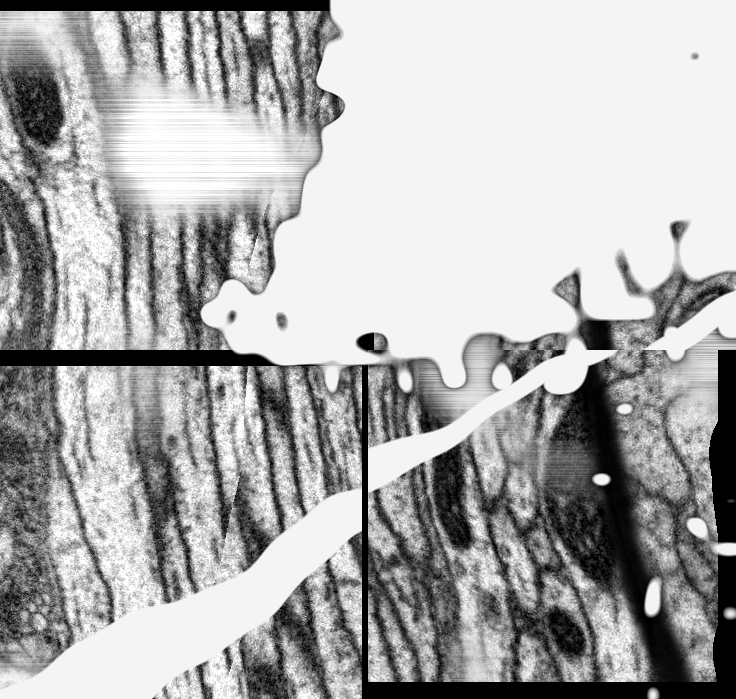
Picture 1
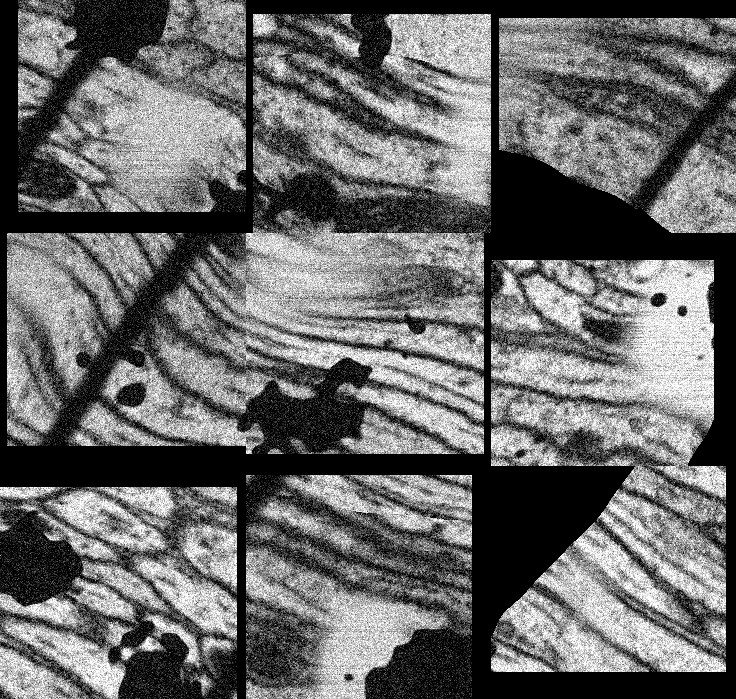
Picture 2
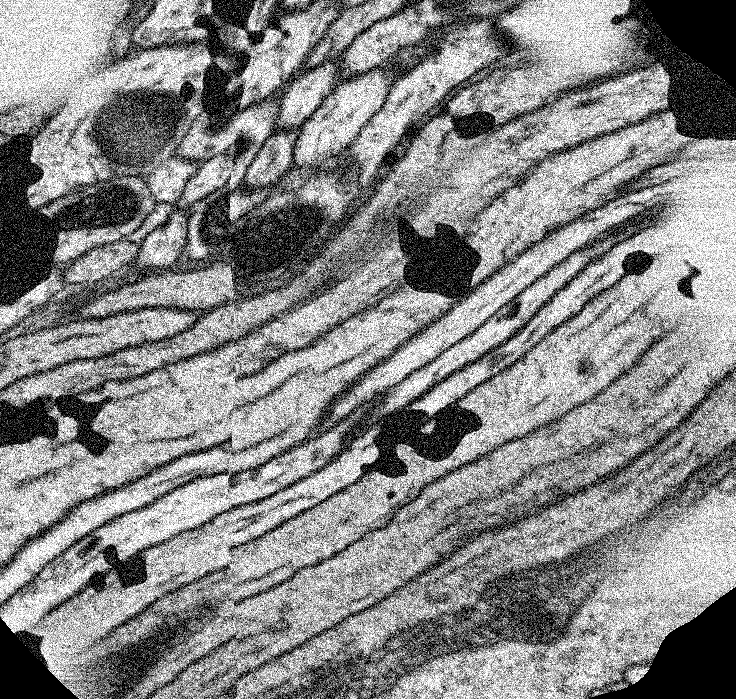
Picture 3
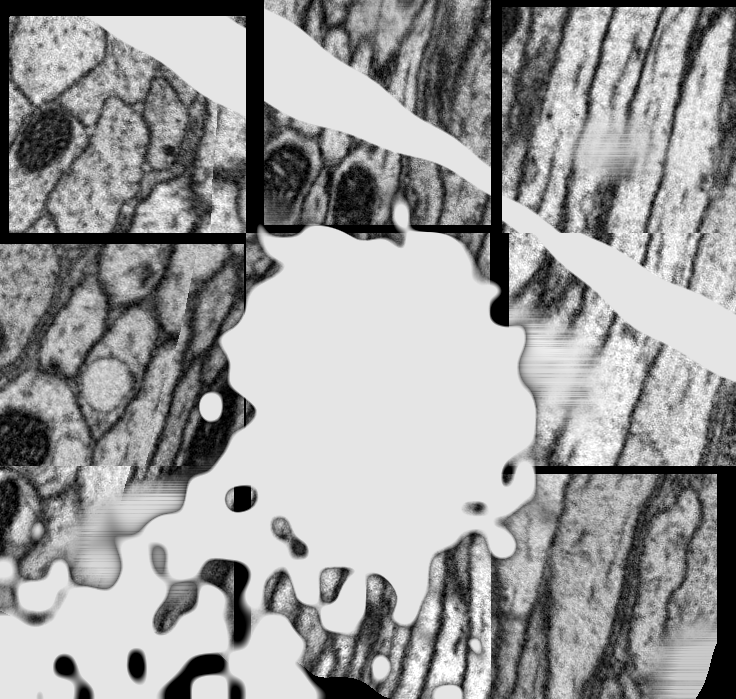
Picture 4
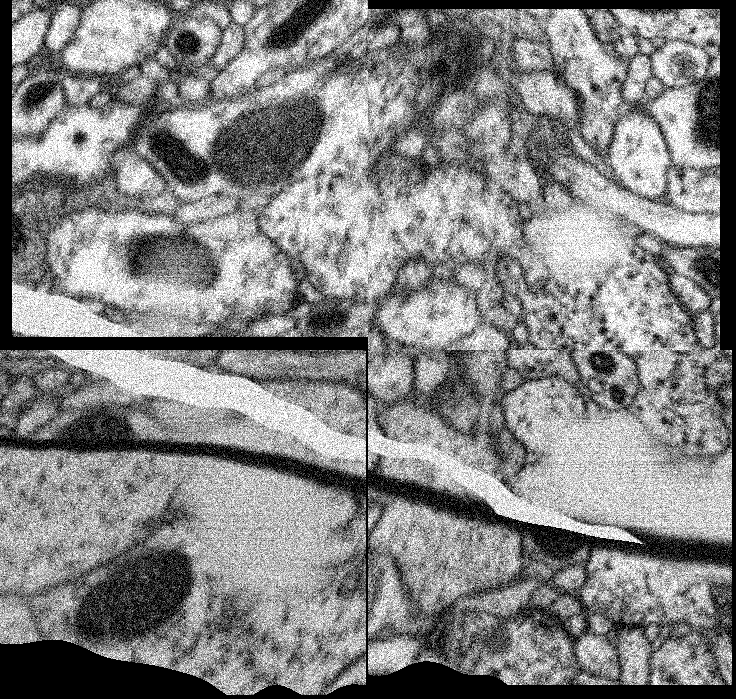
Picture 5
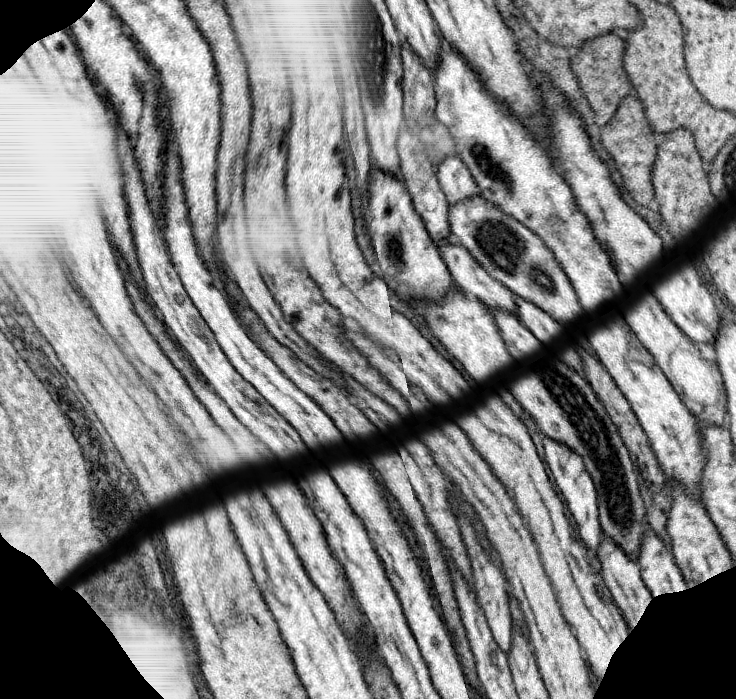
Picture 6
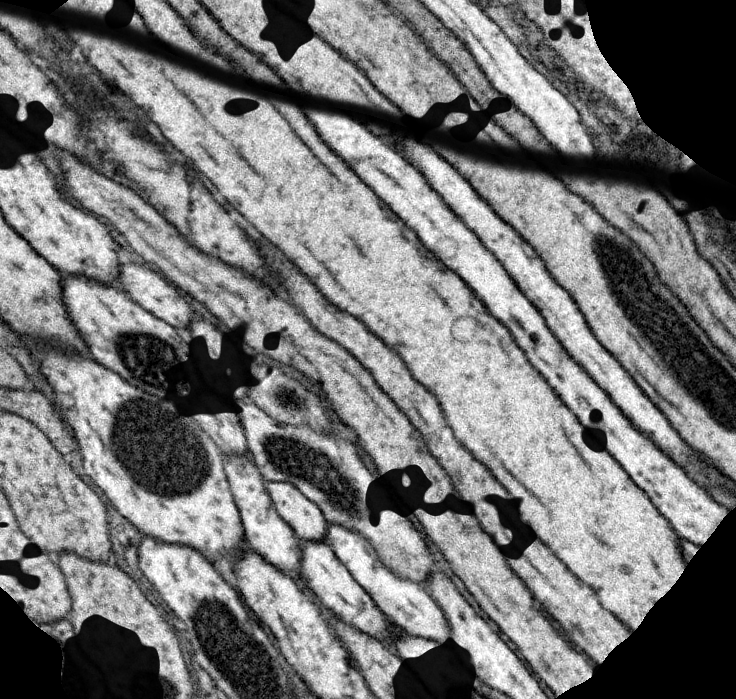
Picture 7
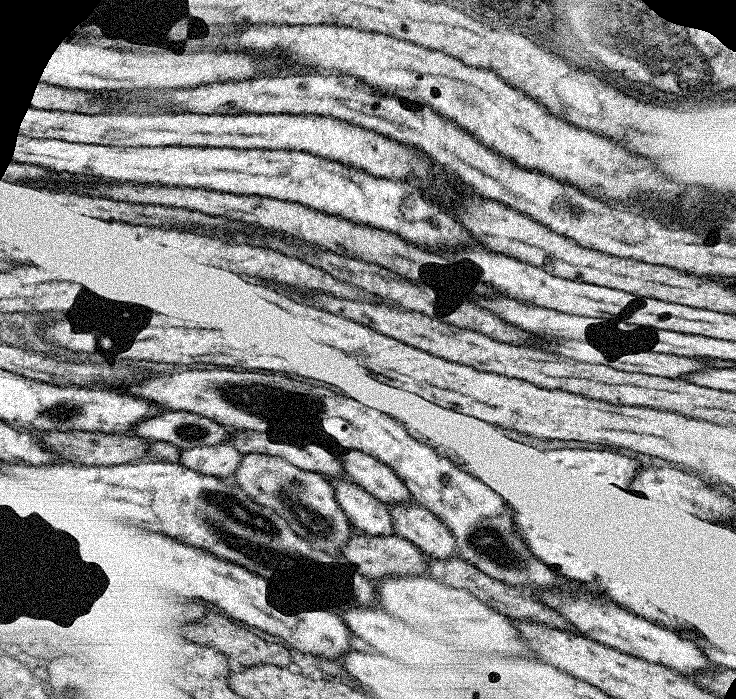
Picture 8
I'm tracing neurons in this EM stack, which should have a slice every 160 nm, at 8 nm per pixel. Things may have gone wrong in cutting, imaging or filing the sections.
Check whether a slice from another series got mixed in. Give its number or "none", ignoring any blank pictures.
5

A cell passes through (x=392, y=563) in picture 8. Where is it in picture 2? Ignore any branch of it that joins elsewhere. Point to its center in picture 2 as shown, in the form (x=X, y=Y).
(x=128, y=584)

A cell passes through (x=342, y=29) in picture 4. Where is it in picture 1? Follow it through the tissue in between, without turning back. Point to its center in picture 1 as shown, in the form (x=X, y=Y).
(x=519, y=488)

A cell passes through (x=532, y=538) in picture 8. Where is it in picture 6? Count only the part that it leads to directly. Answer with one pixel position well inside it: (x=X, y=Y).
(x=577, y=487)

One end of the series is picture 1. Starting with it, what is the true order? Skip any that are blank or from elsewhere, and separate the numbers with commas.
1, 8, 6, 4, 2, 3, 7

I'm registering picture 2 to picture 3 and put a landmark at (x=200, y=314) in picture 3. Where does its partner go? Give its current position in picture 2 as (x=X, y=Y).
(x=506, y=367)

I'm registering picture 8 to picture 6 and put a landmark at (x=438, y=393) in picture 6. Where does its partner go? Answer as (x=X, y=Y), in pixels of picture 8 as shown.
(x=437, y=377)

